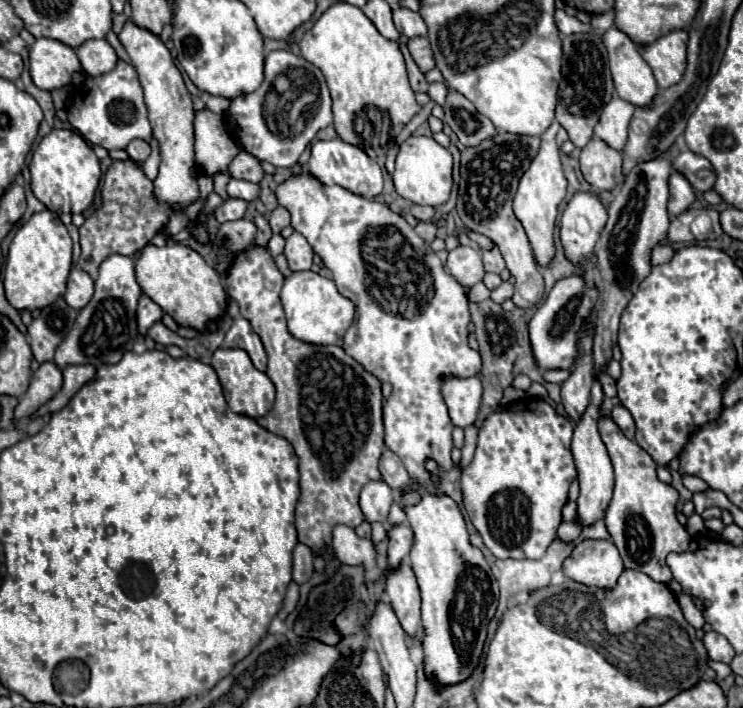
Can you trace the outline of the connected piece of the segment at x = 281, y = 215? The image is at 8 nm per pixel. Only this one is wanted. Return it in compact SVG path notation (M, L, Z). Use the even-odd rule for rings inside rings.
M277 207L277 209L273 209L269 223L271 223L273 233L281 233L285 227L289 227L291 215L289 215L289 211L285 207Z

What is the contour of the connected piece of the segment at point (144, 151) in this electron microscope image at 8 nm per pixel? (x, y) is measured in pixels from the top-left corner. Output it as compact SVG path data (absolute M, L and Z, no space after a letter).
M135 139L133 143L129 143L127 153L129 153L131 161L135 161L135 163L143 163L143 161L149 157L151 147L149 147L149 143L145 143L145 141L141 141L141 139Z

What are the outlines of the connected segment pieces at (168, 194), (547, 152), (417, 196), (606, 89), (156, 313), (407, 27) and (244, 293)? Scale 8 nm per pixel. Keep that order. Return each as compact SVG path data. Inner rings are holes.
M127 21L119 35L119 41L123 43L133 67L139 73L139 81L145 91L145 103L149 109L153 137L159 143L161 165L159 175L153 181L153 195L159 203L169 205L173 215L185 213L187 207L199 199L199 185L195 173L195 109L191 95L183 83L179 69L173 63L169 49L157 35Z
M555 121L543 135L541 135L541 149L537 153L537 157L533 159L531 167L525 171L525 175L519 181L519 189L513 201L513 211L515 217L521 221L535 261L539 267L549 267L549 263L555 259L555 241L553 241L553 233L555 233L555 221L557 221L557 213L559 213L559 205L565 199L567 193L567 179L563 175L563 165L561 165L561 157L559 157L559 145L555 143L555 135L557 135L559 123Z
M411 135L409 139L401 143L401 151L397 155L395 171L393 171L393 183L395 183L397 193L403 199L413 201L415 205L439 207L447 203L451 187L453 187L451 169L453 169L453 157L445 147L441 147L433 137Z
M573 33L573 35L563 37L563 79L559 83L559 101L557 101L555 119L567 129L569 139L575 147L581 149L591 141L593 127L597 125L603 107L609 103L613 95L615 95L615 89L613 89L613 79L611 79L611 69L609 69L609 57L607 57L607 49L601 37L595 33Z
M143 295L143 297L139 299L139 307L137 307L139 333L145 335L153 323L161 321L161 317L163 317L163 309L161 309L157 303L153 303L147 295Z
M401 7L401 9L393 11L393 21L395 21L397 31L401 35L407 35L409 39L411 37L417 37L417 35L427 37L427 33L429 33L427 23L425 23L425 19L421 17L419 11L411 11L411 9Z
M251 245L235 255L233 263L227 269L225 285L229 297L239 305L241 317L245 317L253 331L261 337L263 347L269 357L267 375L277 389L277 399L269 415L261 417L257 423L267 431L287 439L295 455L299 457L299 475L301 475L301 497L295 509L295 527L299 533L299 543L307 545L313 555L323 555L325 559L335 559L333 553L327 553L325 547L331 547L333 527L337 523L347 527L359 527L363 515L359 509L359 491L369 481L383 481L379 471L379 457L385 449L383 443L383 419L381 419L381 383L369 375L353 357L349 357L337 345L311 345L295 339L287 329L287 319L281 305L281 287L285 275L277 269L275 259L269 247Z

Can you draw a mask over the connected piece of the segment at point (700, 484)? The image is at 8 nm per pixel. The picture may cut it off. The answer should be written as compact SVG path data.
M685 475L682 477L682 482L691 493L699 493L699 491L707 491L709 485L703 479L697 479L695 476Z

